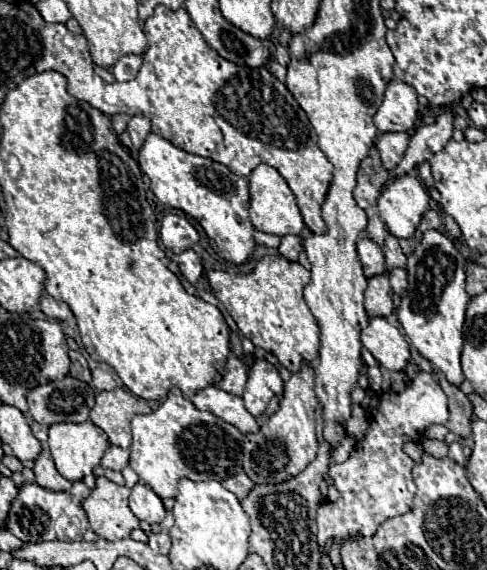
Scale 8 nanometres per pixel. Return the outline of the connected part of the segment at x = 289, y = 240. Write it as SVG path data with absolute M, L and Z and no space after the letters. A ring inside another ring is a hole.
M284 235L278 251L288 259L288 261L298 261L298 255L302 251L302 239L298 235Z

